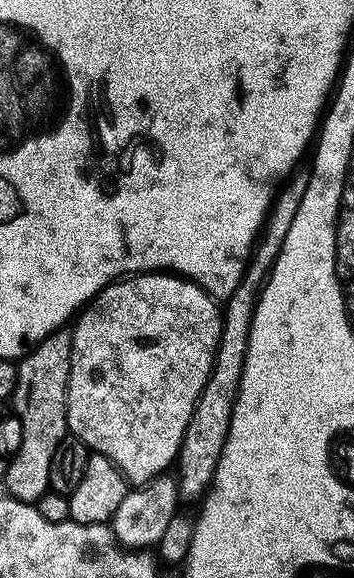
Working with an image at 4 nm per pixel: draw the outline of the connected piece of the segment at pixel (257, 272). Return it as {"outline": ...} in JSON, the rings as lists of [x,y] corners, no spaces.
{"outline":[[[305,178],[297,179],[287,182],[279,190],[274,200],[274,206],[270,208],[260,242],[249,260],[245,280],[236,289],[234,296],[225,304],[222,339],[219,341],[215,353],[214,367],[211,369],[210,379],[198,399],[196,409],[192,413],[190,424],[184,433],[182,448],[178,454],[176,478],[178,480],[178,493],[183,504],[194,502],[197,504],[199,501],[205,500],[210,488],[214,486],[218,466],[224,457],[224,449],[228,445],[228,433],[232,429],[232,413],[242,388],[242,374],[246,368],[250,334],[254,324],[254,314],[258,308],[260,289],[265,288],[270,278],[270,272],[274,270],[274,262],[278,260],[284,241],[292,229],[292,221],[296,221],[296,213],[300,213],[300,205],[304,201],[307,180]]]}

